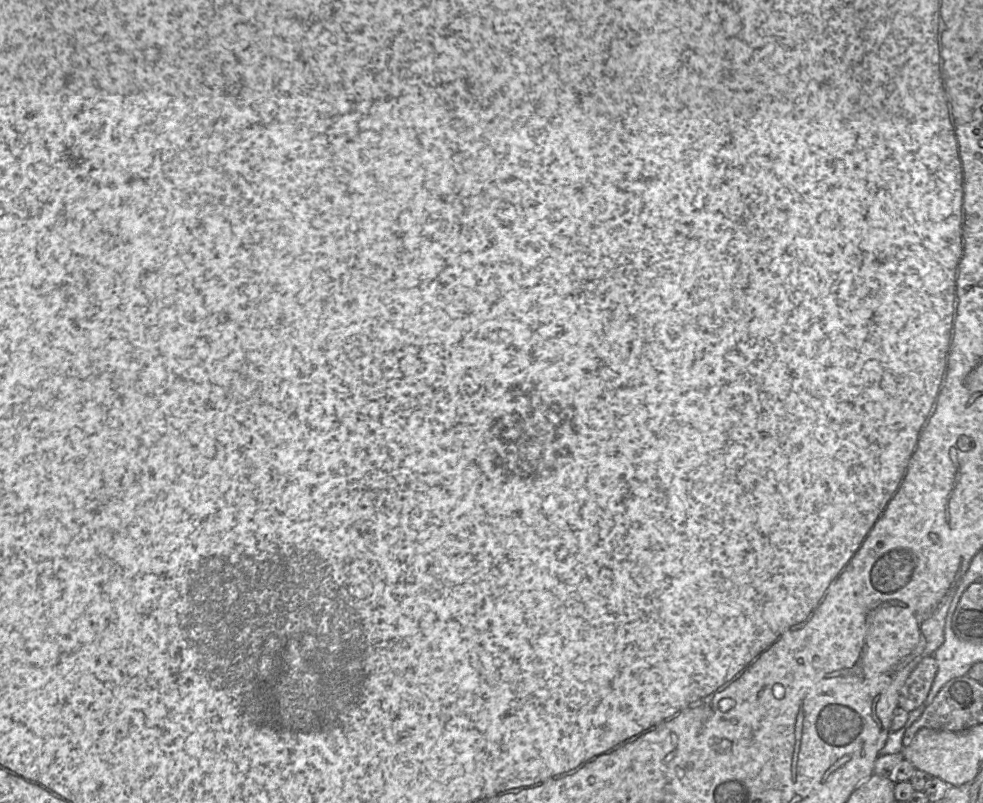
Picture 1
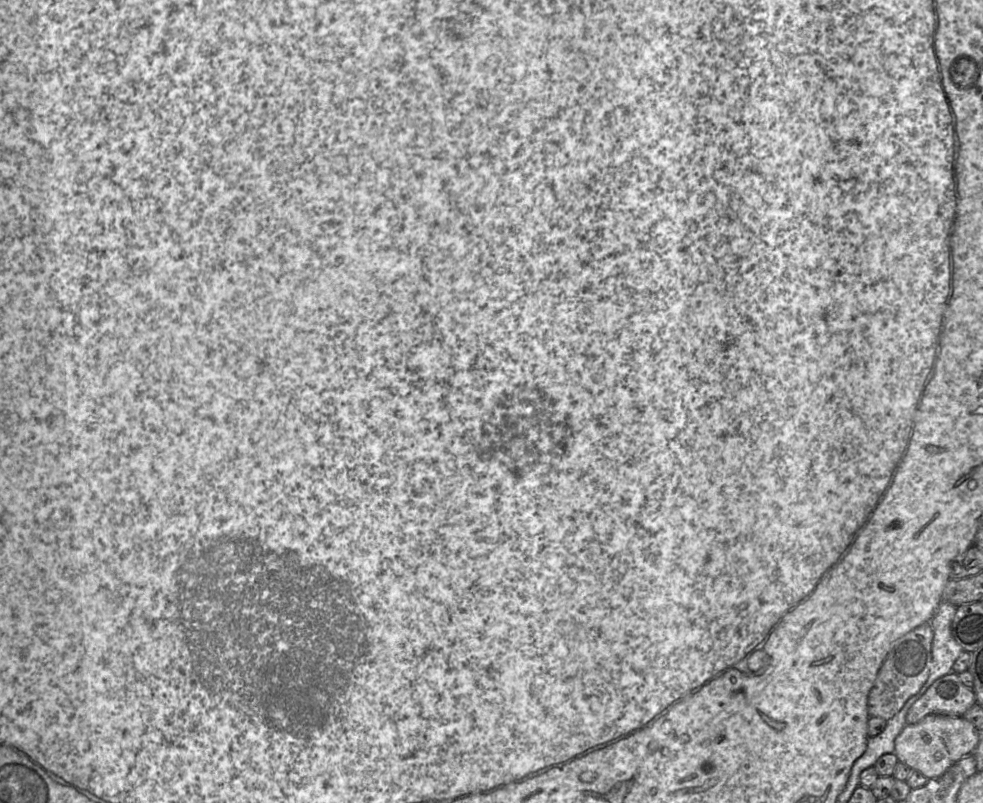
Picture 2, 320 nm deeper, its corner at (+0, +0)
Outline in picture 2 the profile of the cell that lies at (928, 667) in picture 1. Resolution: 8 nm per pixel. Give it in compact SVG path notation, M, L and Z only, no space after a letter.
M930 622L906 633L891 646L868 696L869 716L888 721L895 716L926 682L931 668L933 630Z

